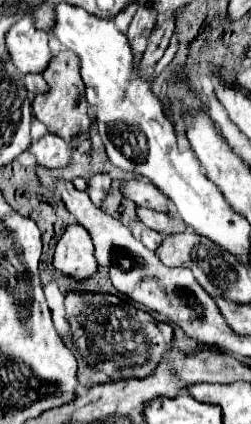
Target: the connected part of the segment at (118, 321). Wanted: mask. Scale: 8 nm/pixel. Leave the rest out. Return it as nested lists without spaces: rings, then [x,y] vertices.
[[[67,291],[65,311],[71,325],[71,339],[79,355],[89,367],[117,379],[145,379],[163,361],[163,355],[173,345],[173,327],[155,321],[147,311],[137,309],[133,303],[123,301],[117,295],[103,293],[75,293]]]

